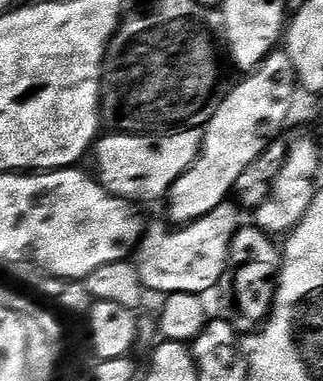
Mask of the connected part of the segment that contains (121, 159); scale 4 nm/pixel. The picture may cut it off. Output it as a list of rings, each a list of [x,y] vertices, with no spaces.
[[[182,128],[164,134],[146,134],[134,136],[128,132],[114,131],[113,136],[102,135],[95,144],[95,156],[97,152],[96,179],[110,192],[126,202],[138,202],[137,200],[157,200],[168,197],[169,187],[193,165],[198,154],[201,153],[202,129]]]

